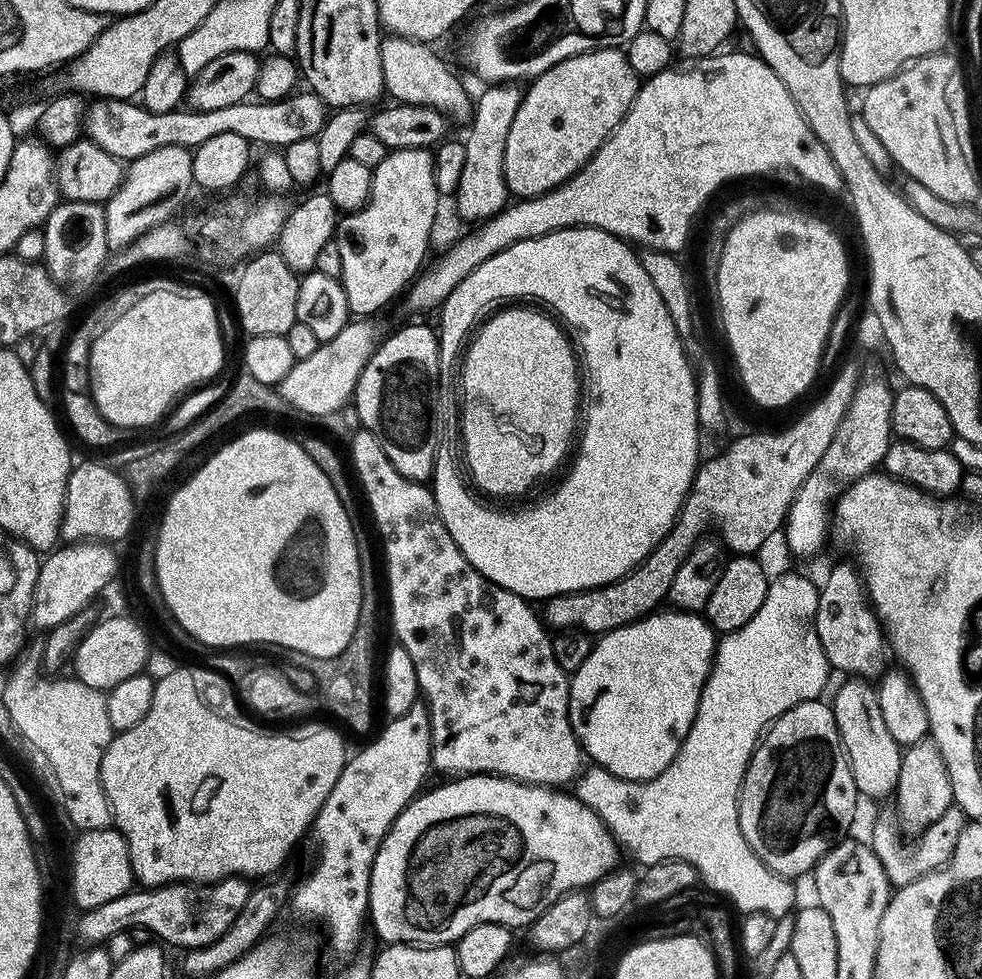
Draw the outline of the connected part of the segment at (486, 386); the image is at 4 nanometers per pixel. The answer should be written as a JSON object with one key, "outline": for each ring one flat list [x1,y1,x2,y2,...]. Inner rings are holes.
{"outline":[[510,306,508,310,504,310,496,315,494,315,480,330,477,329,477,332,475,333,476,338,473,340,472,344,471,342,467,345,465,354,463,355,462,362,464,360,464,364,462,366,462,396,464,398,464,405,460,408,460,436,462,439,464,439,464,456,462,452,462,460,464,463,464,460,466,463,468,463,468,472,467,475,470,477,472,475,471,483,475,485,477,484,478,487,481,488,482,491,485,492,488,496,520,496,523,494,523,492,528,492,531,490,532,487,535,486,536,483,539,482,540,479,543,478,543,476,548,476,551,474,552,471,555,470,556,467,559,466,560,463,564,460,564,455,568,452,568,443,573,443,574,440,574,433,577,431,578,428,578,408,576,412,576,398,579,399,580,396,580,370,578,367,578,360,576,357,576,352,572,343,572,346,569,342,569,340,566,338,565,334,562,332,563,327,553,318,548,318,546,315,536,312,534,310,530,310,528,308,512,308,516,306]]}

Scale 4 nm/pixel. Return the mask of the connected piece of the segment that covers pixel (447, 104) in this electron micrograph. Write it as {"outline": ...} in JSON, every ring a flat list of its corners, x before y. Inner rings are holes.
{"outline":[[385,35,380,41,382,50,382,74,387,95,401,104,421,104,447,114,453,121,471,121,474,107,473,97,468,97,464,84,452,76,444,60,431,52,423,40,407,40,404,36],[456,119,456,120,455,120]]}

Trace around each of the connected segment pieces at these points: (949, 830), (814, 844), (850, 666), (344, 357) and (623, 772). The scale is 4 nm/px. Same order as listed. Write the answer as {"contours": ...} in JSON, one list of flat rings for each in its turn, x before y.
{"contours":[[[955,806,948,808,946,814,942,814,942,818,938,818,924,832,919,833,915,837,916,845,908,851,907,846,900,841,902,832,898,827,897,821,891,815,889,816,877,818,876,825,872,828,870,843,876,852,876,857,879,858,886,870,886,878,889,885,896,888,905,888,906,885,914,882,919,876,925,876,927,872,935,872,937,868,943,866,945,859,954,854,954,846,958,842,958,834,962,834,966,823,966,817,959,808]],[[820,698,803,700,772,721,756,747,754,759,748,763,744,782,740,785,742,834,754,854,758,854,772,872,789,878,807,877,841,839,844,833,840,832,851,826,856,816,856,800,854,774,850,774,848,756,840,744,840,731,831,705]],[[836,564,829,570,824,584,822,580,814,627,829,669,836,671,837,668,848,678,876,682,886,671,886,637,872,609,863,579,853,569,852,572,844,564]],[[352,318,338,334,334,334,332,340,323,341,310,358,302,358,292,365,292,369,278,385,278,391,297,413,305,412,308,416,332,416,344,403,351,401,356,395,356,383,362,374,362,370,368,364,368,359,378,347,376,340,376,324,372,318]],[[657,610,651,616,603,633,593,643,586,662,570,676,568,717,574,734,580,739,580,747,593,765,605,768,621,780,649,780,674,762,686,734,690,734,700,695,716,656,718,633,701,613,664,611]]]}

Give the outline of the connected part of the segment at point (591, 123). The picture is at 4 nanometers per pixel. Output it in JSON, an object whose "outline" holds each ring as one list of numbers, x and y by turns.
{"outline":[[593,48,591,52,566,58,535,77,523,89,518,114,514,114,510,135,506,137,504,177,509,193,516,198,540,196,543,192,549,192,551,188,567,182,587,164,588,159,623,122,640,85,636,71,632,69,627,55,620,48]]}

